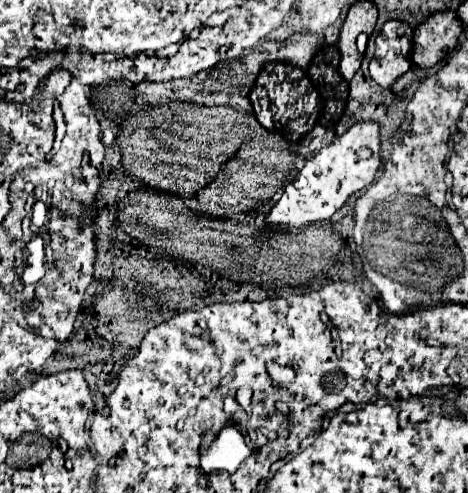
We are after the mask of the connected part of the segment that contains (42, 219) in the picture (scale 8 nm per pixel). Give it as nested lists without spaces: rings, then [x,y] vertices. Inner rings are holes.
[[[36,201],[32,208],[31,223],[35,228],[46,225],[48,220],[48,205],[43,201]]]

